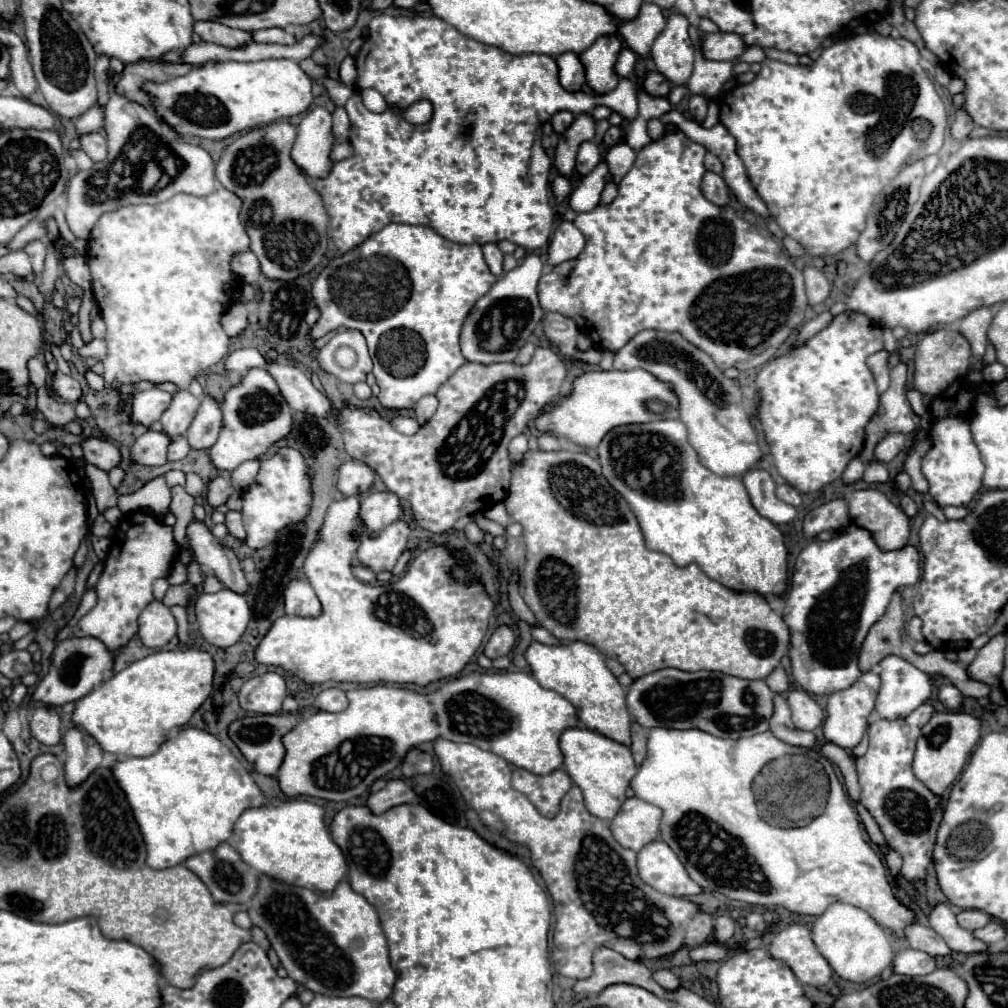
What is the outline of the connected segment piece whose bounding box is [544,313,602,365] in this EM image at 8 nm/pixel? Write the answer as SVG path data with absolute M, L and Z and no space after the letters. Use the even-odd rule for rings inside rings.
M548 313L544 319L544 333L552 343L556 343L556 347L568 361L582 361L588 365L598 365L602 359L600 349L582 351L576 347L580 329L570 317L564 317L560 313Z

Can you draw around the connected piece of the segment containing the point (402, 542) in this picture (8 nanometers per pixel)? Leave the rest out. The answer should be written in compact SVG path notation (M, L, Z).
M394 521L378 537L362 537L358 547L358 561L374 573L390 571L396 559L406 549L410 527L404 521Z

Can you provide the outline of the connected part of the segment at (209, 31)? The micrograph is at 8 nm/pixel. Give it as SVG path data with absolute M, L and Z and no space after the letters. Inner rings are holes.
M196 21L194 31L202 37L202 41L216 43L216 45L222 45L222 47L238 47L246 41L252 41L248 31L232 29L232 27L220 25L218 21Z

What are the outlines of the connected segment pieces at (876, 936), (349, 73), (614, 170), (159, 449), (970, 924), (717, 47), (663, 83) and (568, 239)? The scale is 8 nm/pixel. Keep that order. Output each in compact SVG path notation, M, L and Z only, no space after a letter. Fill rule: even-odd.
M834 903L826 909L826 913L816 917L812 927L812 939L820 949L822 957L832 965L832 969L842 979L852 983L872 981L886 967L890 967L894 959L888 933L866 911L844 903Z
M350 55L340 65L340 81L352 89L356 87L356 67L354 67L354 59Z
M618 143L608 151L606 165L608 165L610 181L614 185L618 185L622 181L622 177L628 173L628 169L632 169L634 159L636 159L636 153L626 143Z
M146 431L140 435L130 451L130 459L138 465L164 465L166 463L166 447L170 439L166 433Z
M962 911L958 915L958 923L968 931L976 931L990 923L990 915L986 915L984 911Z
M712 33L702 37L702 55L712 61L732 61L746 51L746 45L736 33Z
M652 71L652 73L646 73L646 77L642 81L642 89L652 97L668 97L670 83L660 73Z
M562 221L548 247L548 265L560 265L578 257L584 251L584 245L586 239L580 233L580 229L576 229L574 223Z

